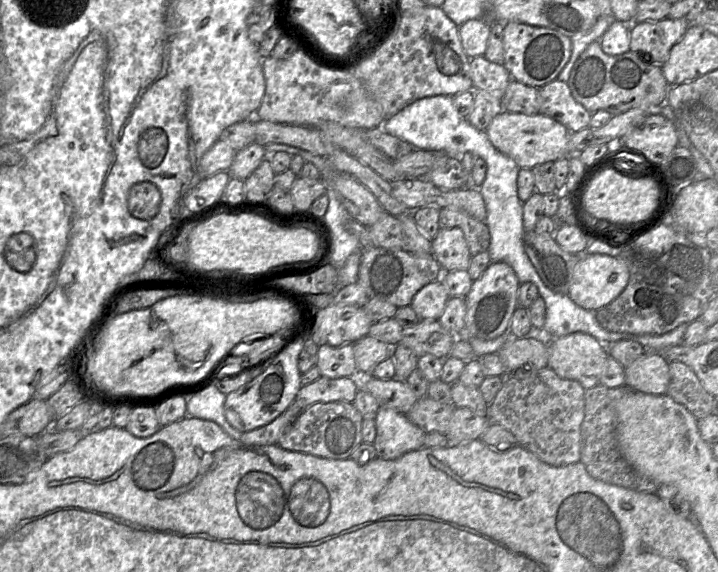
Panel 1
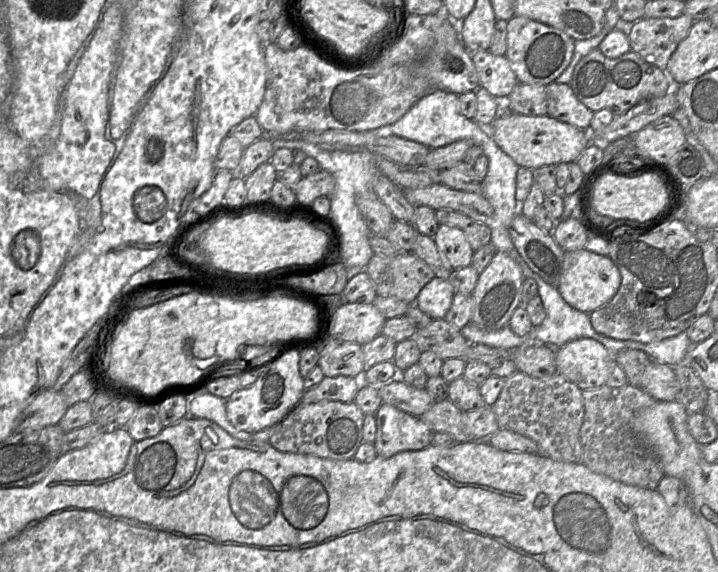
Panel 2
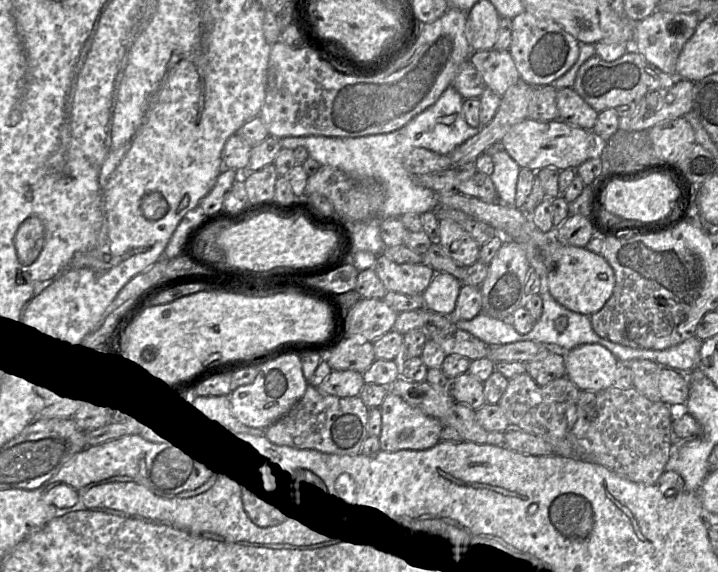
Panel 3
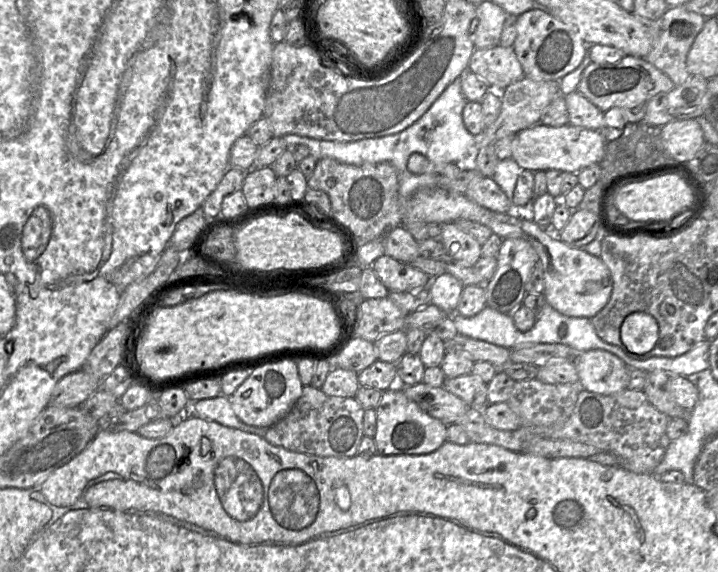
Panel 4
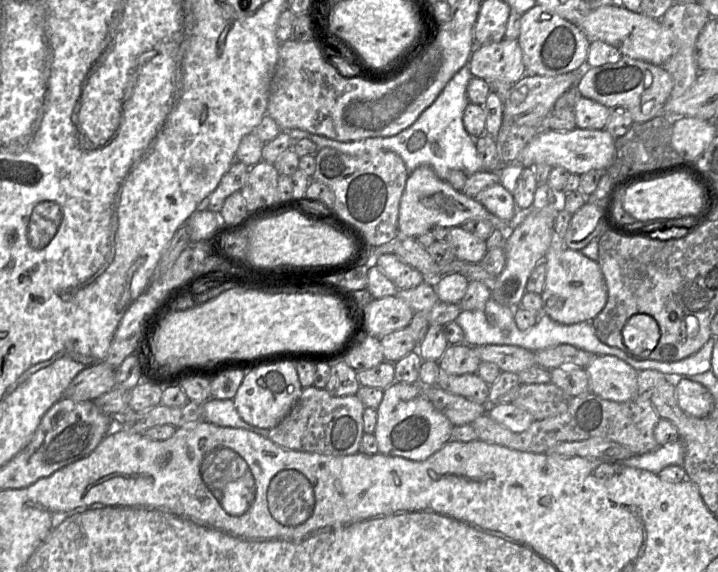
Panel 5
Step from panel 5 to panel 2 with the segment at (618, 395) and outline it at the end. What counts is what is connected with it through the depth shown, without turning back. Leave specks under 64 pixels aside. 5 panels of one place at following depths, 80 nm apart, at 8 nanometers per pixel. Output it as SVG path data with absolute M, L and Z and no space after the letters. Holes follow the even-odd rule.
M590 338L572 340L555 348L555 358L557 373L580 390L605 385L614 367L614 356Z

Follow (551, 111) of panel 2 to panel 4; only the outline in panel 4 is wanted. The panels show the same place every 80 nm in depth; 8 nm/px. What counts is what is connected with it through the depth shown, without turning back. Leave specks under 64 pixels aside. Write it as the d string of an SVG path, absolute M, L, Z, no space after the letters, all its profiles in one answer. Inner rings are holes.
M581 93L565 95L565 102L570 124L597 131L603 126L604 112Z

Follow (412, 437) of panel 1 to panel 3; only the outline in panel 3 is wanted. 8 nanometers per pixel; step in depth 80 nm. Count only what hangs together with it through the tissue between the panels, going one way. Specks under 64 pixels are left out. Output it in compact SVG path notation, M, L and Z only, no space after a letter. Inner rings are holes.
M388 392L379 410L381 413L381 432L378 439L381 451L426 450L440 441L440 434L444 427L440 419L432 418L411 407L401 397Z

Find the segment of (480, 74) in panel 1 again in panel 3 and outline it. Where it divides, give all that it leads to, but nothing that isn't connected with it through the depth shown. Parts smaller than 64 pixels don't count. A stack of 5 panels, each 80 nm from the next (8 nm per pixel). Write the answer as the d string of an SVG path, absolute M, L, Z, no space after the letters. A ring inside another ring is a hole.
M508 50L473 51L469 61L481 74L486 87L499 96L502 96L509 87L521 81L515 62Z

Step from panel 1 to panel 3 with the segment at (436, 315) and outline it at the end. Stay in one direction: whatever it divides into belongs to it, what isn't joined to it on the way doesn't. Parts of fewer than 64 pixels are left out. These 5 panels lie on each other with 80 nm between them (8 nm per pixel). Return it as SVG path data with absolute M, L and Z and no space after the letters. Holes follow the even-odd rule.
M437 272L422 293L424 307L430 311L450 316L455 309L462 282L446 272Z

